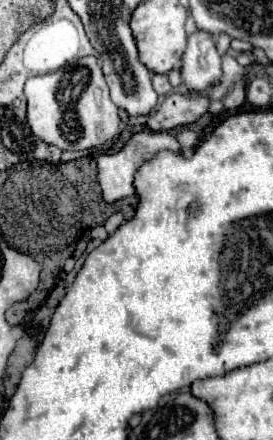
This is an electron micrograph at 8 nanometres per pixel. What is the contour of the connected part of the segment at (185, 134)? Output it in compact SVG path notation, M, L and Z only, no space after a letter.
M182 128L182 130L176 134L176 140L180 142L180 146L182 146L184 150L190 150L190 148L196 144L198 134L196 134L196 132L192 132L190 128Z

